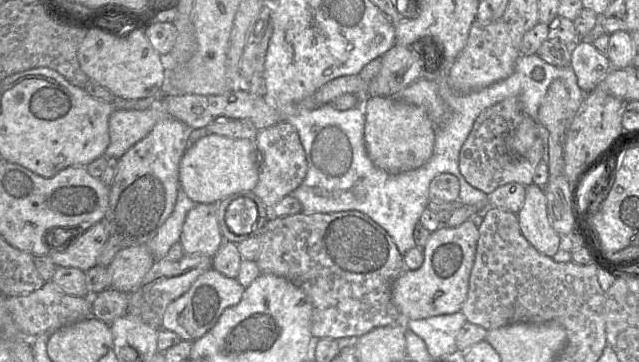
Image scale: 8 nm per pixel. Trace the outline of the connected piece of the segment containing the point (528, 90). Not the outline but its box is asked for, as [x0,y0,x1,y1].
[283,54,586,256]

